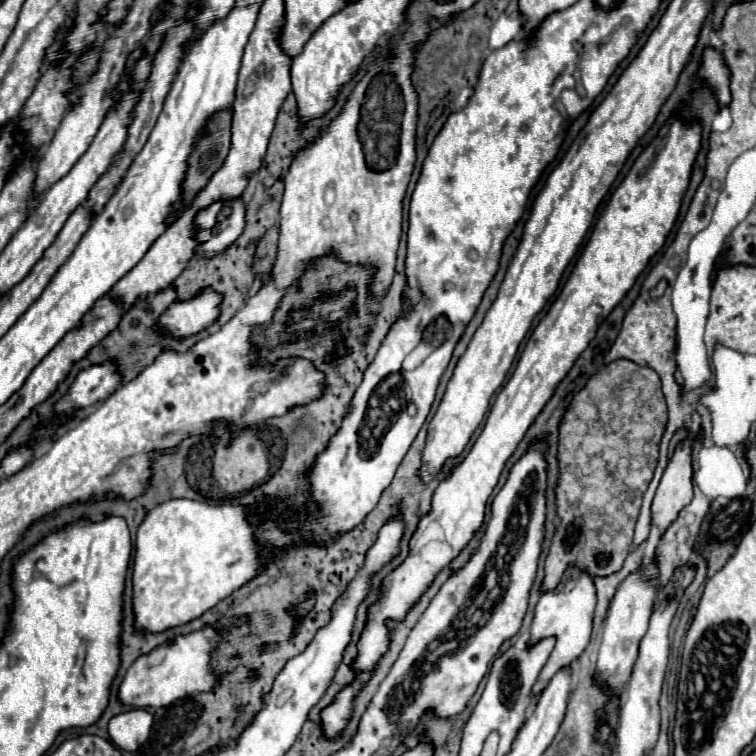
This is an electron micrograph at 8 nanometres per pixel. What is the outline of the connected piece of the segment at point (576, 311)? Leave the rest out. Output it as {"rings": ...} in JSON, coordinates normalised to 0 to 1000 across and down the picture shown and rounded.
{"rings":[[[885,157],[874,168],[869,184],[845,205],[824,242],[808,258],[808,266],[792,284],[782,316],[758,353],[747,380],[726,406],[724,417],[705,435],[679,496],[657,522],[636,575],[628,581],[615,607],[607,610],[575,647],[570,676],[554,687],[552,700],[541,713],[538,739],[507,766],[501,792],[488,800],[485,824],[472,851],[472,869],[464,880],[470,898],[459,903],[422,943],[425,970],[430,978],[443,980],[451,975],[451,967],[459,964],[470,940],[472,919],[491,901],[501,874],[515,861],[520,837],[515,824],[530,824],[541,813],[581,755],[591,750],[639,697],[644,663],[665,626],[668,612],[681,599],[697,567],[708,560],[710,549],[731,525],[737,509],[747,501],[763,472],[776,462],[795,425],[837,380],[843,364],[853,356],[858,343],[877,327],[880,313],[896,290],[901,261],[911,245],[914,218],[925,200],[925,187],[925,165],[906,168],[898,157]]]}

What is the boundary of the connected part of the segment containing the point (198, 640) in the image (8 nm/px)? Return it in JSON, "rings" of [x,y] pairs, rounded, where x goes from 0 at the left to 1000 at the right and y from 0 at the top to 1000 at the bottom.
{"rings":[[[269,832],[234,843],[226,851],[208,856],[205,861],[187,866],[165,890],[157,906],[157,927],[171,935],[221,935],[245,919],[274,914],[282,909],[284,896],[279,890],[279,858],[284,853],[284,835]]]}

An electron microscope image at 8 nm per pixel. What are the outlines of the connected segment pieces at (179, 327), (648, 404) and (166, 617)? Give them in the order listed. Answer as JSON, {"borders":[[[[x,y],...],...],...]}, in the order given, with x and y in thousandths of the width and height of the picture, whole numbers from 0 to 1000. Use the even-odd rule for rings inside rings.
{"borders":[[[[274,385],[255,398],[229,401],[213,419],[210,430],[231,446],[261,440],[282,427],[282,422],[287,419],[287,403],[287,390],[282,390],[282,385]]],[[[816,475],[779,499],[774,512],[758,525],[739,562],[739,636],[734,644],[737,681],[742,687],[734,700],[726,734],[721,739],[721,763],[716,784],[734,779],[753,747],[763,750],[779,763],[806,763],[816,758],[837,718],[837,700],[845,684],[848,660],[861,639],[864,623],[872,610],[872,586],[882,565],[882,533],[874,520],[872,496],[864,488],[851,488],[829,475]],[[784,578],[784,594],[774,594],[774,581]],[[798,597],[808,597],[808,612],[798,604]]],[[[226,660],[200,673],[181,700],[176,739],[176,813],[179,832],[194,837],[216,837],[226,829],[245,827],[266,816],[295,790],[313,782],[343,753],[343,726],[337,697],[324,689],[324,671],[316,668],[274,668],[253,660]]]]}

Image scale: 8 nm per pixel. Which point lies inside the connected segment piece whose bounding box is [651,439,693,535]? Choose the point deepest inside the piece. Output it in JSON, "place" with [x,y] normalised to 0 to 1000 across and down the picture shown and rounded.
{"place":[893,649]}

